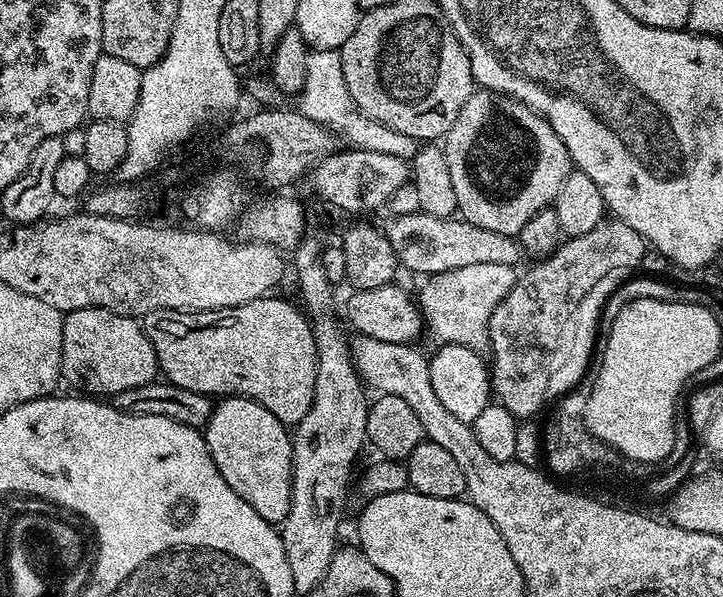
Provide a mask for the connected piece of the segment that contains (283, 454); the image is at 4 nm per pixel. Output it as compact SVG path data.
M225 396L213 407L207 424L202 429L206 446L210 450L210 458L214 458L214 466L218 466L218 474L226 478L226 486L242 498L242 502L250 502L262 518L266 518L274 526L279 525L287 517L291 504L292 488L292 438L289 429L266 406L254 402L245 396Z

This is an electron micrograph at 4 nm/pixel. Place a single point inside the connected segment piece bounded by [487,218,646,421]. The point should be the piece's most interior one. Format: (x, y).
(540, 337)

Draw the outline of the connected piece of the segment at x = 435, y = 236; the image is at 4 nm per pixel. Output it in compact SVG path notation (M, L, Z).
M419 211L388 218L388 221L382 224L382 231L386 234L390 246L394 246L397 261L415 274L424 272L425 277L480 262L520 266L526 259L524 247L517 237L494 234L494 230L482 230L482 226L474 226L462 218L443 218Z

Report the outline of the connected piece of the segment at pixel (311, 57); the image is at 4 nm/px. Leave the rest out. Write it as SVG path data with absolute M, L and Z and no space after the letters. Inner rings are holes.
M309 51L306 62L306 86L298 93L298 111L303 116L329 128L345 145L362 150L374 150L378 154L394 154L394 158L411 161L416 152L418 141L406 134L398 134L398 130L390 130L382 126L374 118L370 118L350 98L350 90L346 90L346 77L342 75L342 58L339 51Z

